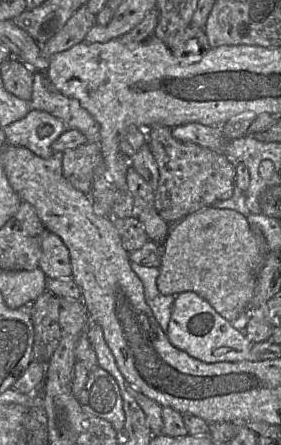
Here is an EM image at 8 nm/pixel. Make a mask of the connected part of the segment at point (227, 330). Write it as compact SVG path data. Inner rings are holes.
M193 291L176 296L167 336L175 347L206 363L261 360L252 352L254 342Z

